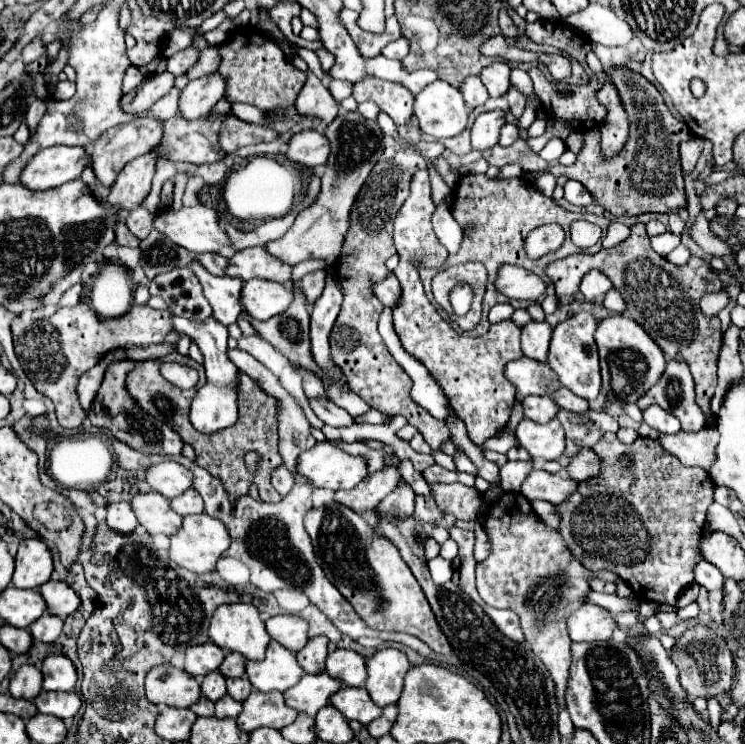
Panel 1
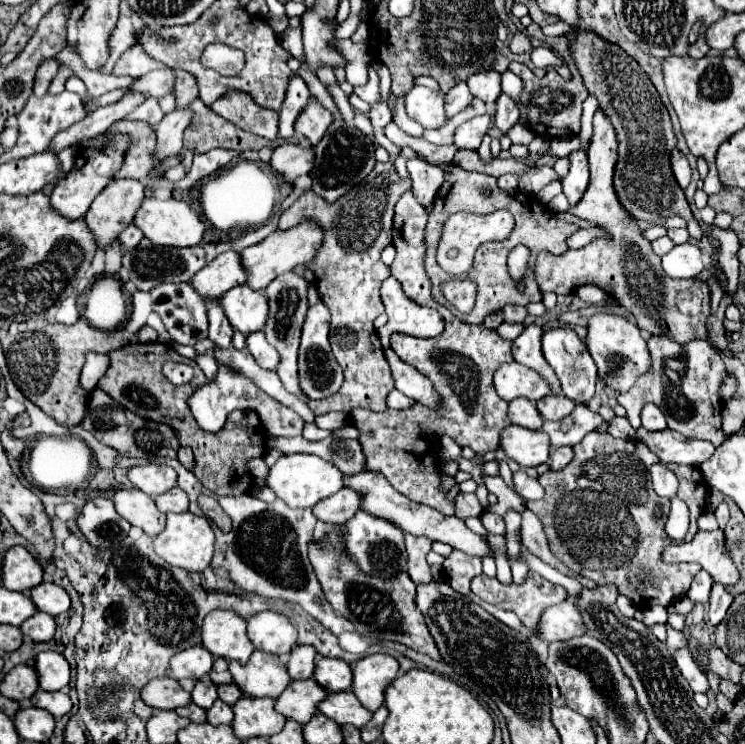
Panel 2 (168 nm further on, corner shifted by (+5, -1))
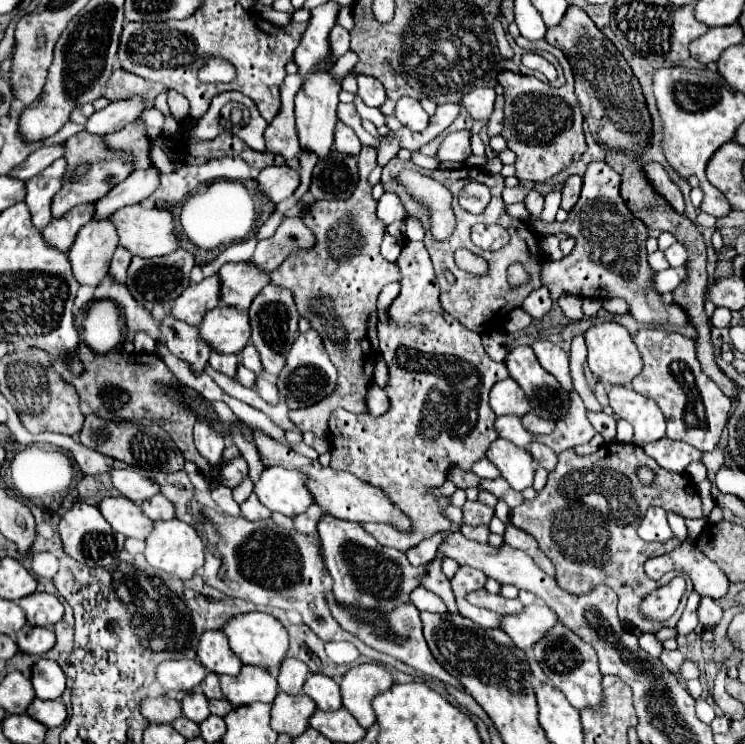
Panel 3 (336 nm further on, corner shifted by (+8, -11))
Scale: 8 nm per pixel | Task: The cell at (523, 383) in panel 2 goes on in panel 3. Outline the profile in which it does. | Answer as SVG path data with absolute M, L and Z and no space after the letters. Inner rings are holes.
M506 378L492 386L490 408L496 412L496 416L502 416L502 414L524 416L530 412L530 402L524 396L524 390L516 384L516 380Z

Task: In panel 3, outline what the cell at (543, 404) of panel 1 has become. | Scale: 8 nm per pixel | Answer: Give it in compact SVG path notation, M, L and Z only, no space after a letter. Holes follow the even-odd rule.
M508 414L498 416L496 430L498 430L500 438L506 438L520 448L528 448L528 444L532 444L532 440L534 440L534 436L522 426L520 416L508 416Z

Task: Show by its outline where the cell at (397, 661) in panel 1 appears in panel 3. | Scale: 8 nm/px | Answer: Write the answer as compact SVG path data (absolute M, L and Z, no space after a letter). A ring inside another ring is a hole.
M360 664L346 672L340 682L342 706L364 726L376 722L372 700L394 684L392 674L382 664Z

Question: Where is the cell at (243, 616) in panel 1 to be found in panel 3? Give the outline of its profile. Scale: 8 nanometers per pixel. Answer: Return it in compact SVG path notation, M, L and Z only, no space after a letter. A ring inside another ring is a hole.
M208 630L200 638L198 644L198 660L208 672L238 676L240 674L240 660L234 656L232 648L228 648L228 638L222 630Z

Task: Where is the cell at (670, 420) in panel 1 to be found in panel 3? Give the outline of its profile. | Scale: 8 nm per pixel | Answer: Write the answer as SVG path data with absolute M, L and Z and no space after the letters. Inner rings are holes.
M612 386L608 398L614 414L634 426L636 446L644 446L666 436L666 422L654 400L640 396L630 386Z

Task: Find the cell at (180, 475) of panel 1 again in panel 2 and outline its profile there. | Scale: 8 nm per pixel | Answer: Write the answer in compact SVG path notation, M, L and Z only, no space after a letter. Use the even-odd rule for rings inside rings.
M145 464L145 466L133 466L127 470L127 478L135 488L149 496L163 494L165 490L171 490L175 486L175 470L169 466L159 464Z

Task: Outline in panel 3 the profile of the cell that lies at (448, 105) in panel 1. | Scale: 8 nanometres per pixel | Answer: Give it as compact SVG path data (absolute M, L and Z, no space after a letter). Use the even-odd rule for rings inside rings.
M402 96L396 104L396 112L394 116L404 124L408 126L410 130L414 132L422 132L426 126L428 126L428 120L430 116L424 112L424 108L420 106L420 102L416 102L414 98L410 96Z

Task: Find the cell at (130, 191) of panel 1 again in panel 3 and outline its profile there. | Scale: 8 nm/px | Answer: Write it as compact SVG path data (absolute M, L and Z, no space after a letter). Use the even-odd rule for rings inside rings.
M110 218L90 220L80 228L76 242L68 250L72 272L80 284L98 286L108 274L108 264L118 248L116 226Z

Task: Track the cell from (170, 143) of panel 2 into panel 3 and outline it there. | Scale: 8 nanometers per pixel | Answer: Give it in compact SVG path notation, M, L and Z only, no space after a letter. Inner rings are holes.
M146 168L146 170L134 170L124 182L120 182L114 190L110 190L104 198L96 202L96 218L112 216L118 208L138 204L144 198L148 198L160 182L160 170L158 168Z

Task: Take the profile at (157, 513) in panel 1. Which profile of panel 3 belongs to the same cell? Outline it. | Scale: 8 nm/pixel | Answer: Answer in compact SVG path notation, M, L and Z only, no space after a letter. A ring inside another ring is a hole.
M116 496L116 498L104 498L98 504L98 510L102 512L102 516L110 522L110 526L114 530L118 530L120 534L128 536L128 538L138 538L138 540L146 540L152 532L152 520L148 520L148 516L144 516L144 512L140 512L140 506L124 496Z

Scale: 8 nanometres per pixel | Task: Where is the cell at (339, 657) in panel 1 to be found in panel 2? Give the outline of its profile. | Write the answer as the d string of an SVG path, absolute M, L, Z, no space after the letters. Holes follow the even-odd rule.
M319 658L315 664L313 678L329 692L347 692L353 682L349 664L339 658Z

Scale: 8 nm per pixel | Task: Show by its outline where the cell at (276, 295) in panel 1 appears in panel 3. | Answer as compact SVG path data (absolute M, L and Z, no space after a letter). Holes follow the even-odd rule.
M220 304L204 316L200 324L200 334L210 344L210 348L218 352L242 352L252 334L248 312Z

